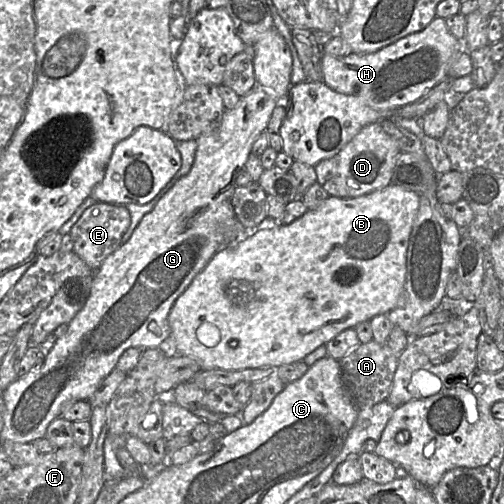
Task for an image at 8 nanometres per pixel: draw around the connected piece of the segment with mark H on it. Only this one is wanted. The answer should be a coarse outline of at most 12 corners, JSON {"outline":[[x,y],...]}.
{"outline":[[436,16],[372,53],[322,53],[322,81],[394,112],[448,77]]}

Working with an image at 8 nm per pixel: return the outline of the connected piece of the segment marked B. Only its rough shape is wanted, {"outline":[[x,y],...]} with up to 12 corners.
{"outline":[[419,194],[329,195],[173,304],[202,371],[303,360],[388,314]]}

